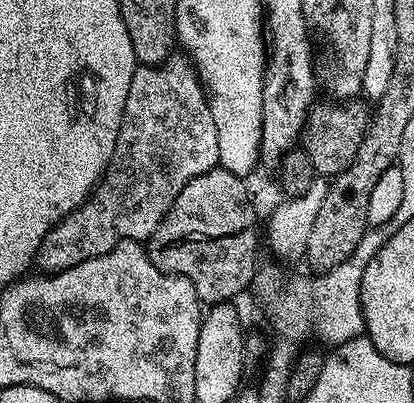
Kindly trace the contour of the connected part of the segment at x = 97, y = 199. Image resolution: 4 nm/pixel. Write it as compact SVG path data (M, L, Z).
M171 58L161 65L142 65L135 70L120 133L116 137L116 149L106 173L90 198L72 214L65 215L44 237L36 256L36 267L42 270L39 272L67 271L72 265L100 257L124 242L149 240L184 185L219 166L215 122L209 113L206 93L195 68L185 58L178 58Z

